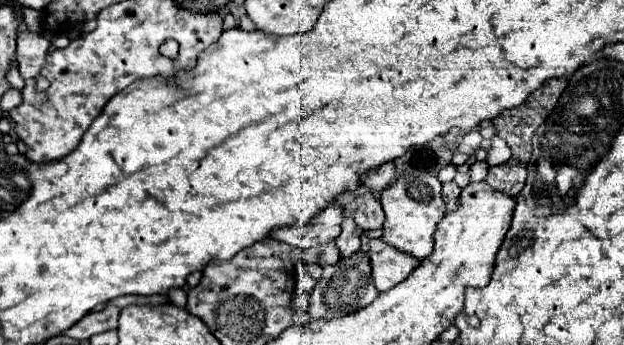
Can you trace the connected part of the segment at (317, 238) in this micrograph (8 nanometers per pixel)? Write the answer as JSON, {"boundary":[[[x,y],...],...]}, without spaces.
{"boundary":[[[332,203],[322,213],[312,217],[308,225],[304,225],[304,227],[296,227],[296,225],[278,227],[270,233],[270,237],[276,241],[282,241],[282,243],[288,243],[294,249],[308,249],[308,247],[316,247],[316,245],[324,245],[324,243],[334,241],[340,233],[342,221],[344,221],[342,209],[338,209],[338,205]]]}

